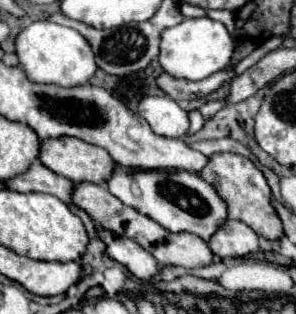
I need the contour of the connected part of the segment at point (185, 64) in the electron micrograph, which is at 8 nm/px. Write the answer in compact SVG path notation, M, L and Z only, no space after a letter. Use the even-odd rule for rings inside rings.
M209 17L185 19L183 23L169 27L161 33L159 63L165 69L165 73L169 73L177 79L199 81L199 79L205 79L209 75L229 67L233 51L235 51L235 41L221 21L213 21Z

